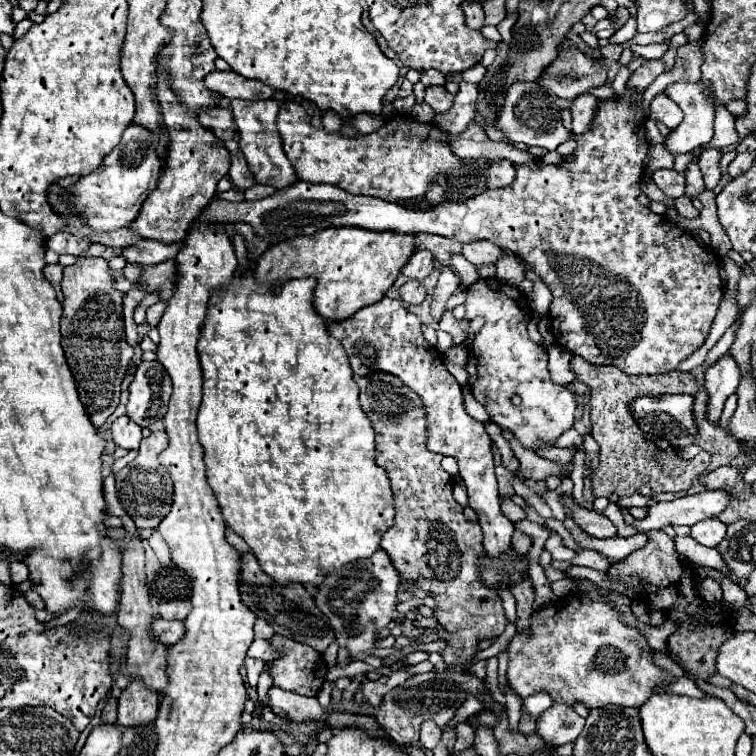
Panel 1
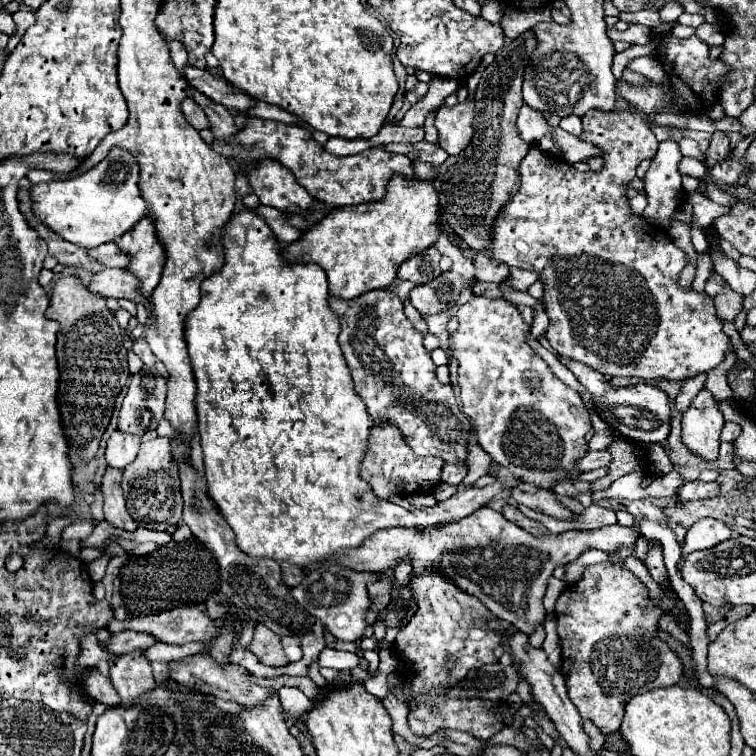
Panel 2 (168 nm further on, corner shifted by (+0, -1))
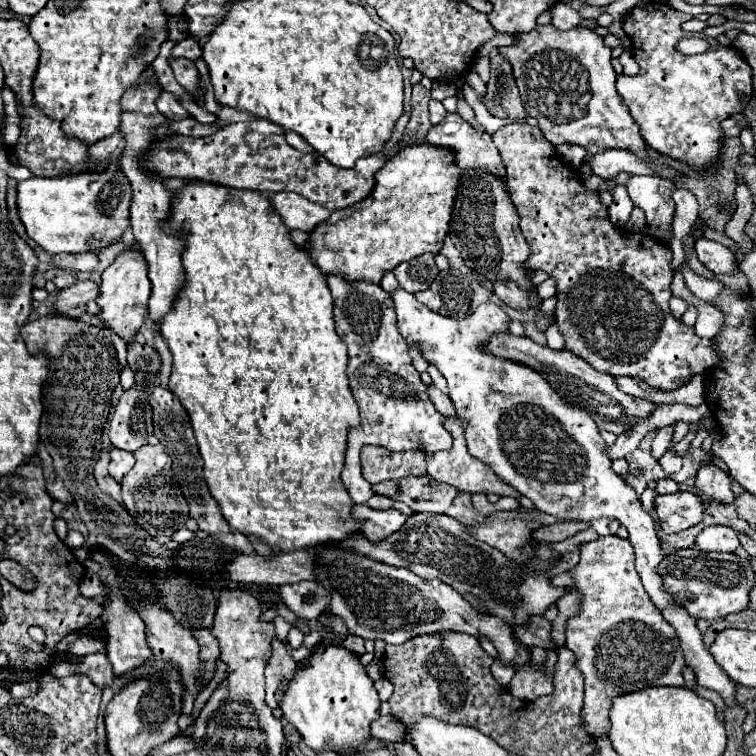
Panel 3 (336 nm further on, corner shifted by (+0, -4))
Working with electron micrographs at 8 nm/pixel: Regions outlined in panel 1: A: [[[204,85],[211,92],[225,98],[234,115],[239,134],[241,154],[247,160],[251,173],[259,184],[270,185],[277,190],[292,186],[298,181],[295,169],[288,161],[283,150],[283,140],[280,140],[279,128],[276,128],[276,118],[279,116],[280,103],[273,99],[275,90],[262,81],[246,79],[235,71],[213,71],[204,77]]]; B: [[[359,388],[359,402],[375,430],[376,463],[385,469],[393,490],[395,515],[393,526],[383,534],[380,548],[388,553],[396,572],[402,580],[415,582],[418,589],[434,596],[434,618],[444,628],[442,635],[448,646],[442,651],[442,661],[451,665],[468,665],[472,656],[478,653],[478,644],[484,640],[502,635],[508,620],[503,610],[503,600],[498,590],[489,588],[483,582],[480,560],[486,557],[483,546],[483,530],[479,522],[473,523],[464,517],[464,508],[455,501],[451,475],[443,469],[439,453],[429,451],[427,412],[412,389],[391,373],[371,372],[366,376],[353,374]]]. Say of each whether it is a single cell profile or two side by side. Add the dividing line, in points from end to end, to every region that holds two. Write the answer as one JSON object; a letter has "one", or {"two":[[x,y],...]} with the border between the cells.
{"A":{"two":[[272,98],[256,100],[234,98],[227,101]]},"B":"one"}

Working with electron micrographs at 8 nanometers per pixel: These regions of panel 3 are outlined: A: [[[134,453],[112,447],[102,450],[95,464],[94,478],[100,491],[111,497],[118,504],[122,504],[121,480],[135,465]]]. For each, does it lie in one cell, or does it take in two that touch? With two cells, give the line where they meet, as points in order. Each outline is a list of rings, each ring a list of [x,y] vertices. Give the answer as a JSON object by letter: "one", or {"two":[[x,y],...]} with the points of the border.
{"A":{"two":[[108,450],[109,461],[107,469],[119,482]]}}

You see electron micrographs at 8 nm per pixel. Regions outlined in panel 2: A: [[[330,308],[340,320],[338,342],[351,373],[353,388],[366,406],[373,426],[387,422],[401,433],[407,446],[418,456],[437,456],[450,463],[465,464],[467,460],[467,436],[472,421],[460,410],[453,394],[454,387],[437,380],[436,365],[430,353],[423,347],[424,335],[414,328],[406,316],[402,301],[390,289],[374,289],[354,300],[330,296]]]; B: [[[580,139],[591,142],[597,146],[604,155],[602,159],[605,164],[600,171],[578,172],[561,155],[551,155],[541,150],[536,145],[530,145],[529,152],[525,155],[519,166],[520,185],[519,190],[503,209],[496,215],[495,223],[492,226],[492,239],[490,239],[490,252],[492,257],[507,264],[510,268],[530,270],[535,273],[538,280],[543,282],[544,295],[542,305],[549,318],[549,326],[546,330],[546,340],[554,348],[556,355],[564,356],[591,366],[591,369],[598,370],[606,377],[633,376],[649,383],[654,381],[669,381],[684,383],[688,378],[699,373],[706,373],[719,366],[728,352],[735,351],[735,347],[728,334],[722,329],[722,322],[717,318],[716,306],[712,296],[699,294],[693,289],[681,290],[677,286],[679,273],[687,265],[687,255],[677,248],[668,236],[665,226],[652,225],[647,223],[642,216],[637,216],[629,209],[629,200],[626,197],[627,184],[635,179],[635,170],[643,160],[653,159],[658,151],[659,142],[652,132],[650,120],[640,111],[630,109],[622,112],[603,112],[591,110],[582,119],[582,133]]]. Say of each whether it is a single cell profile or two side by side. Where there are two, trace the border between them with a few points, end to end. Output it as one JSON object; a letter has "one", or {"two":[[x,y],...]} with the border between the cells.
{"A":"one","B":"one"}

